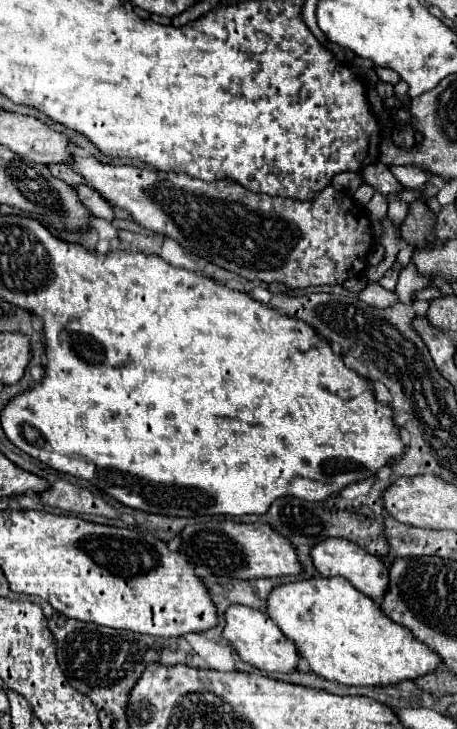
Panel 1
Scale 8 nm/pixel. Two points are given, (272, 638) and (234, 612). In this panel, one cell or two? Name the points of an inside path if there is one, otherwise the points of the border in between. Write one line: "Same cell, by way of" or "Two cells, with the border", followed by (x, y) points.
Same cell, by way of (272, 635)

